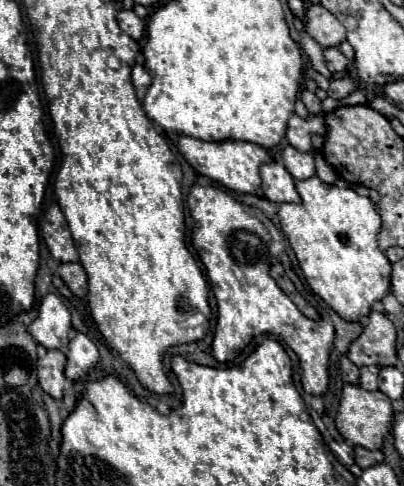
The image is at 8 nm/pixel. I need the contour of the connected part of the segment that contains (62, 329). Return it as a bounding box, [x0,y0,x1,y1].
[31,294,71,350]

